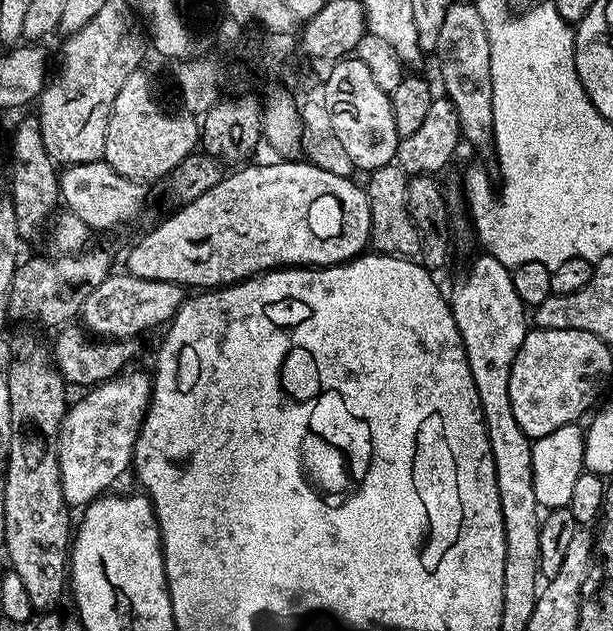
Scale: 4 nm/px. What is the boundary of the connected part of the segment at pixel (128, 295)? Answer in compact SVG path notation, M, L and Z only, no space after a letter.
M127 271L110 275L86 299L82 314L82 325L89 334L100 339L136 339L147 329L167 326L186 300L185 286L158 279L138 279Z

